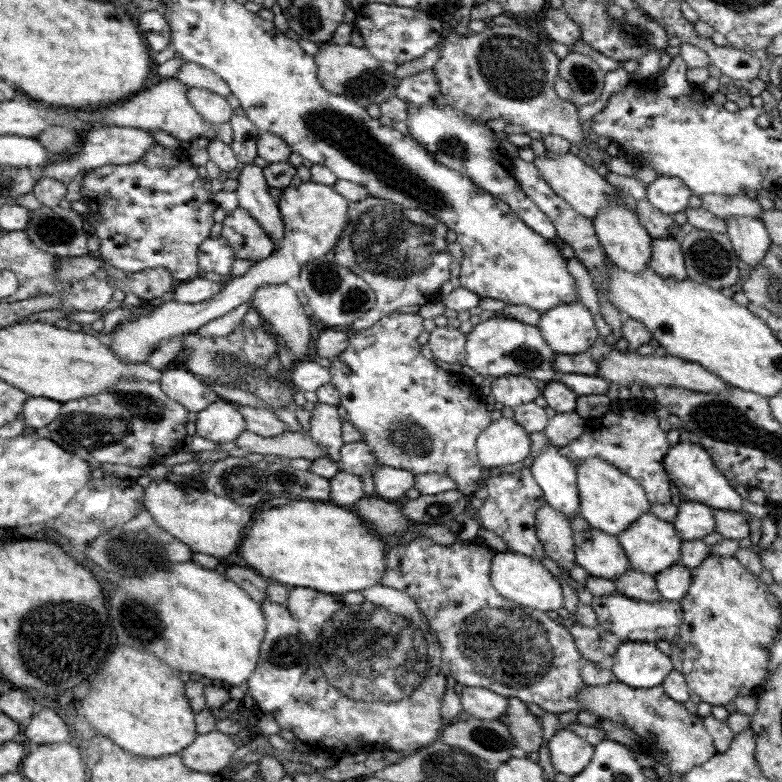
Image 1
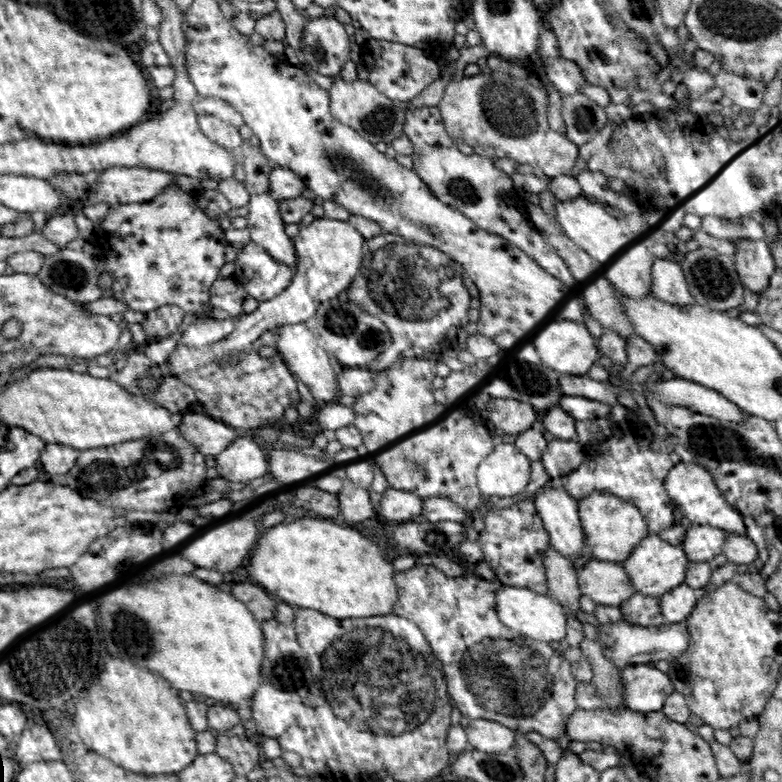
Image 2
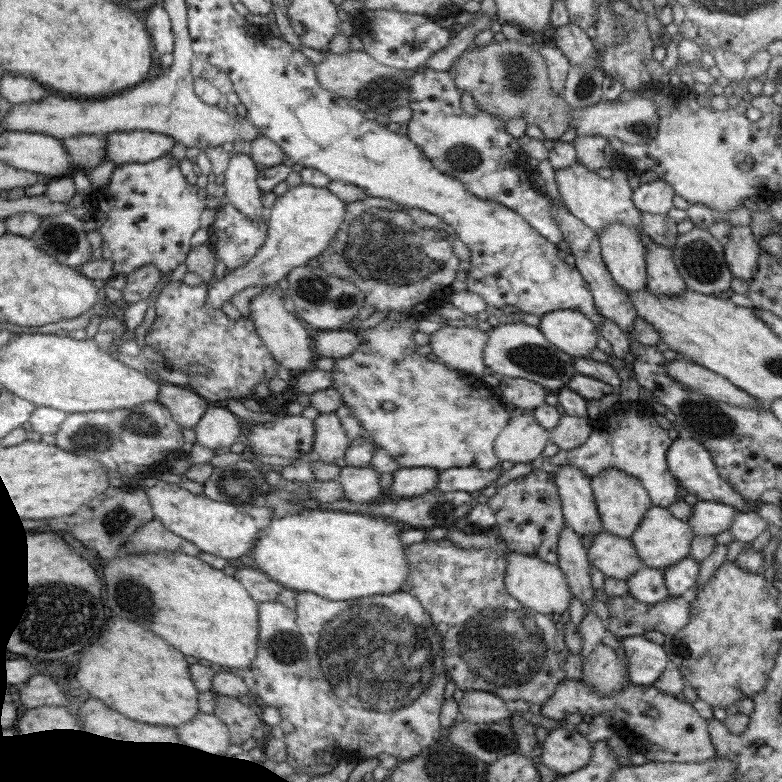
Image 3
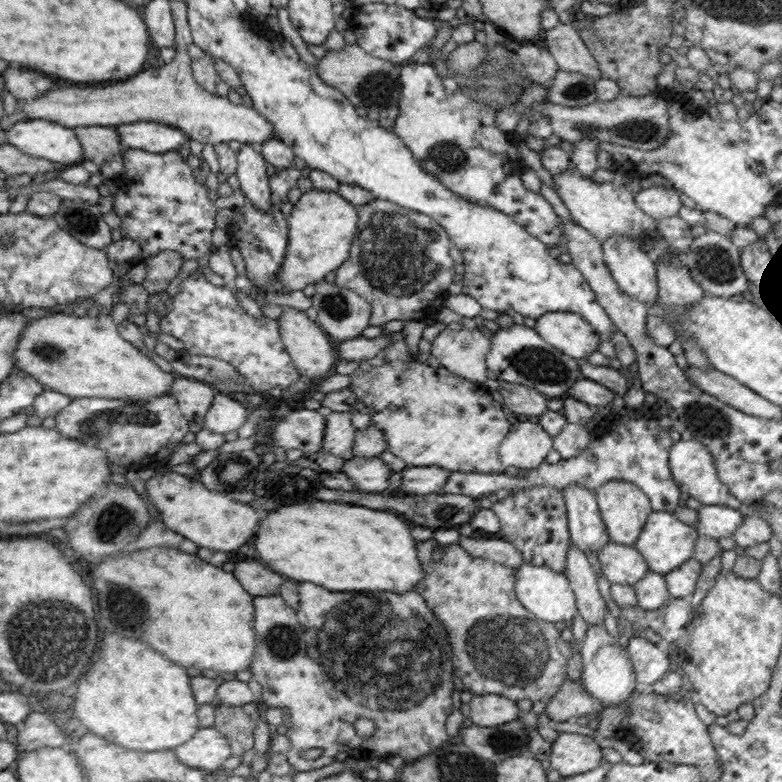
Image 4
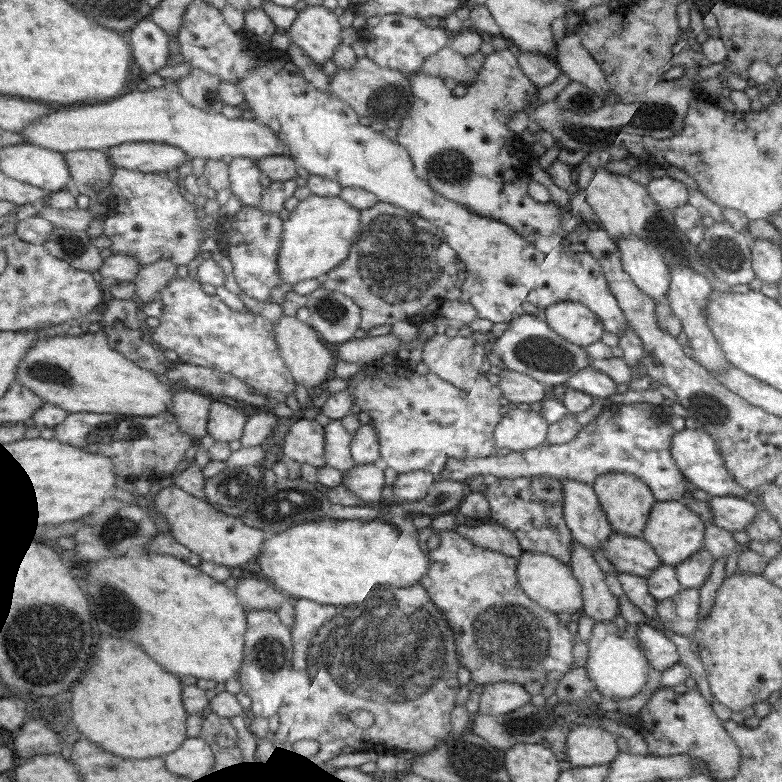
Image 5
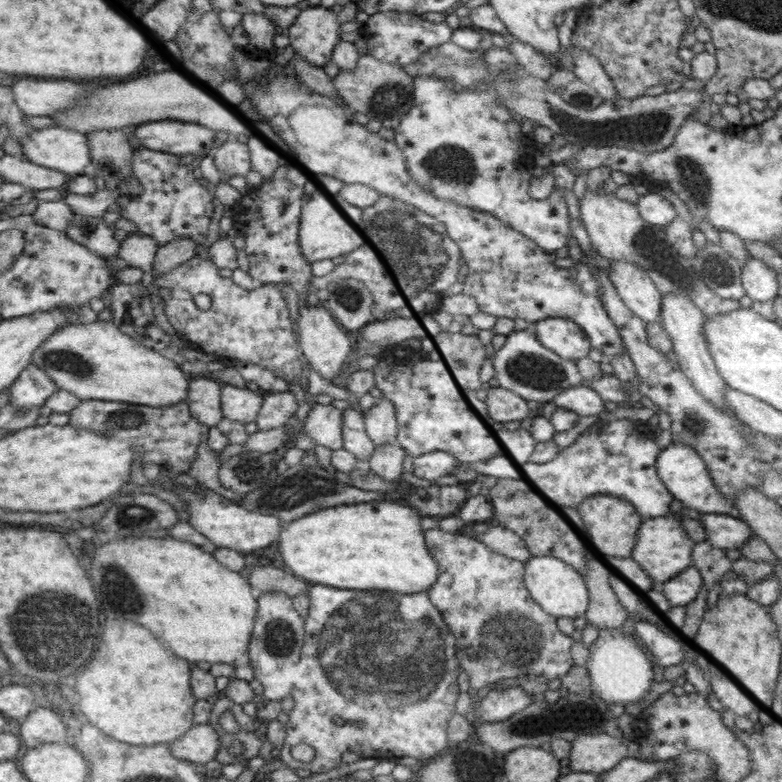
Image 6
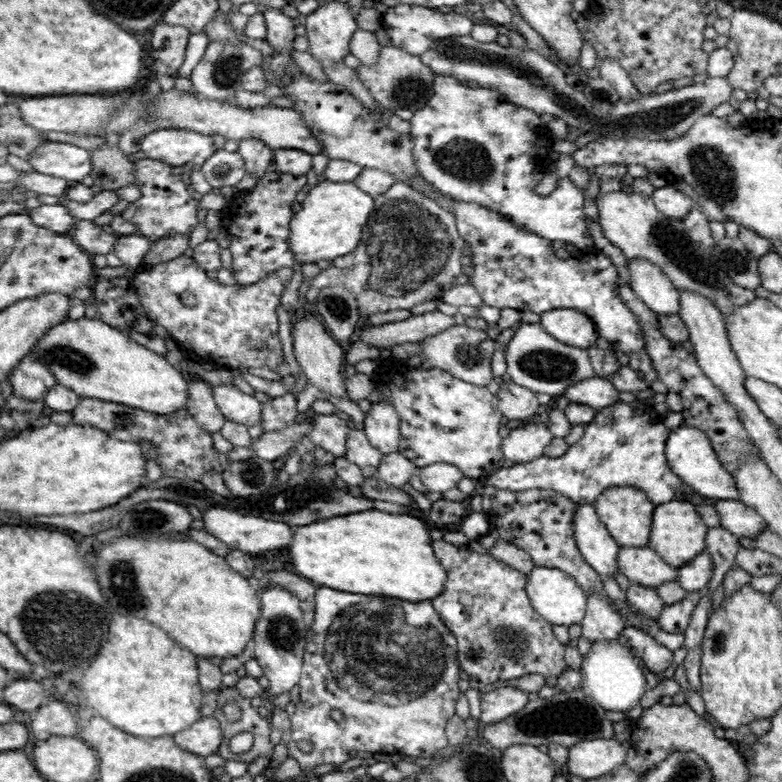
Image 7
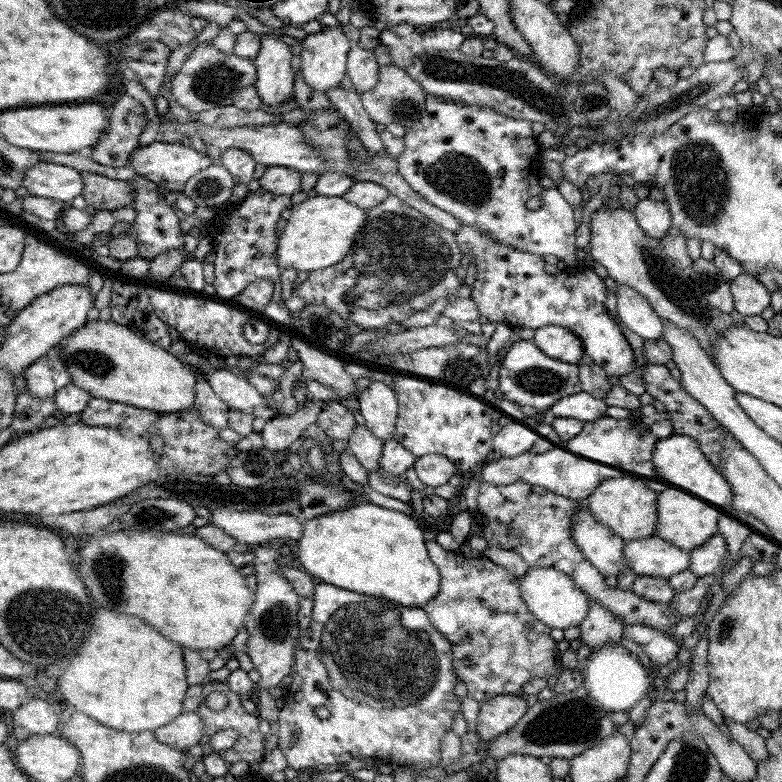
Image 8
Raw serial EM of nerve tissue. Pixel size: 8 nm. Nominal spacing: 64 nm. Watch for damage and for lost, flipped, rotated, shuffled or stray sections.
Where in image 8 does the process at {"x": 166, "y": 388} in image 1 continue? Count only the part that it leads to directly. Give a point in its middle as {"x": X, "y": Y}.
{"x": 213, "y": 411}

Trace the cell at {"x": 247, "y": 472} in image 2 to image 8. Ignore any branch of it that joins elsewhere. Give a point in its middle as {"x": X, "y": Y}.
{"x": 240, "y": 395}

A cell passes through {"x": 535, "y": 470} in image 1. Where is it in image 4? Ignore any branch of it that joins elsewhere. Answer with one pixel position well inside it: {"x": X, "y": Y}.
{"x": 583, "y": 521}

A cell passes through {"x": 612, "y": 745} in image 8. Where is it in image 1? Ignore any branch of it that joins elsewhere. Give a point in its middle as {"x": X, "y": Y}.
{"x": 569, "y": 755}

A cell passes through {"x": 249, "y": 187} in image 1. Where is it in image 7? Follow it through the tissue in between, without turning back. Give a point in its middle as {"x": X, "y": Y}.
{"x": 258, "y": 157}

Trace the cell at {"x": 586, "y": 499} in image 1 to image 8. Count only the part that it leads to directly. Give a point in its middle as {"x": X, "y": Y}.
{"x": 627, "y": 505}

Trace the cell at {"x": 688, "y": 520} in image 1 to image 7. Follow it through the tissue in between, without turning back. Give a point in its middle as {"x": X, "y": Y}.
{"x": 736, "y": 519}

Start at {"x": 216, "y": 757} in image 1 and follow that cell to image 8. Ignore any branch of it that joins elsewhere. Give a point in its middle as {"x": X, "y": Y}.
{"x": 189, "y": 727}

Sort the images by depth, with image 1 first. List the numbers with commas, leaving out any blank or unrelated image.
1, 2, 3, 4, 5, 6, 7, 8

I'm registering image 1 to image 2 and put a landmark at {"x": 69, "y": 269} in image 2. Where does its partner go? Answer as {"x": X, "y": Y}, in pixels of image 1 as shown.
{"x": 62, "y": 227}

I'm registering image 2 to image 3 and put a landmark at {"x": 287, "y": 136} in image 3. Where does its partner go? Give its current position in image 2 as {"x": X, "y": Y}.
{"x": 308, "y": 167}

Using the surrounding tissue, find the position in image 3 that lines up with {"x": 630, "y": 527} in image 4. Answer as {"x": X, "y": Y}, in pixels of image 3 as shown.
{"x": 630, "y": 522}

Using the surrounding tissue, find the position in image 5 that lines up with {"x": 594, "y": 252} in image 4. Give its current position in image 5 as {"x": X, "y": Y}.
{"x": 605, "y": 241}

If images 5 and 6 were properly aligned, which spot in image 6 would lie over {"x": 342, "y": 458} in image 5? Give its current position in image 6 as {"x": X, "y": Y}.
{"x": 356, "y": 441}

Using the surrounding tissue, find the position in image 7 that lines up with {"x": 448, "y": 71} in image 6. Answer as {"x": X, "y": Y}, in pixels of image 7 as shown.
{"x": 464, "y": 65}

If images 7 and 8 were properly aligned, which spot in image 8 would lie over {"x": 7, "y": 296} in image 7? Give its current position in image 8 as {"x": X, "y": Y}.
{"x": 25, "y": 296}

